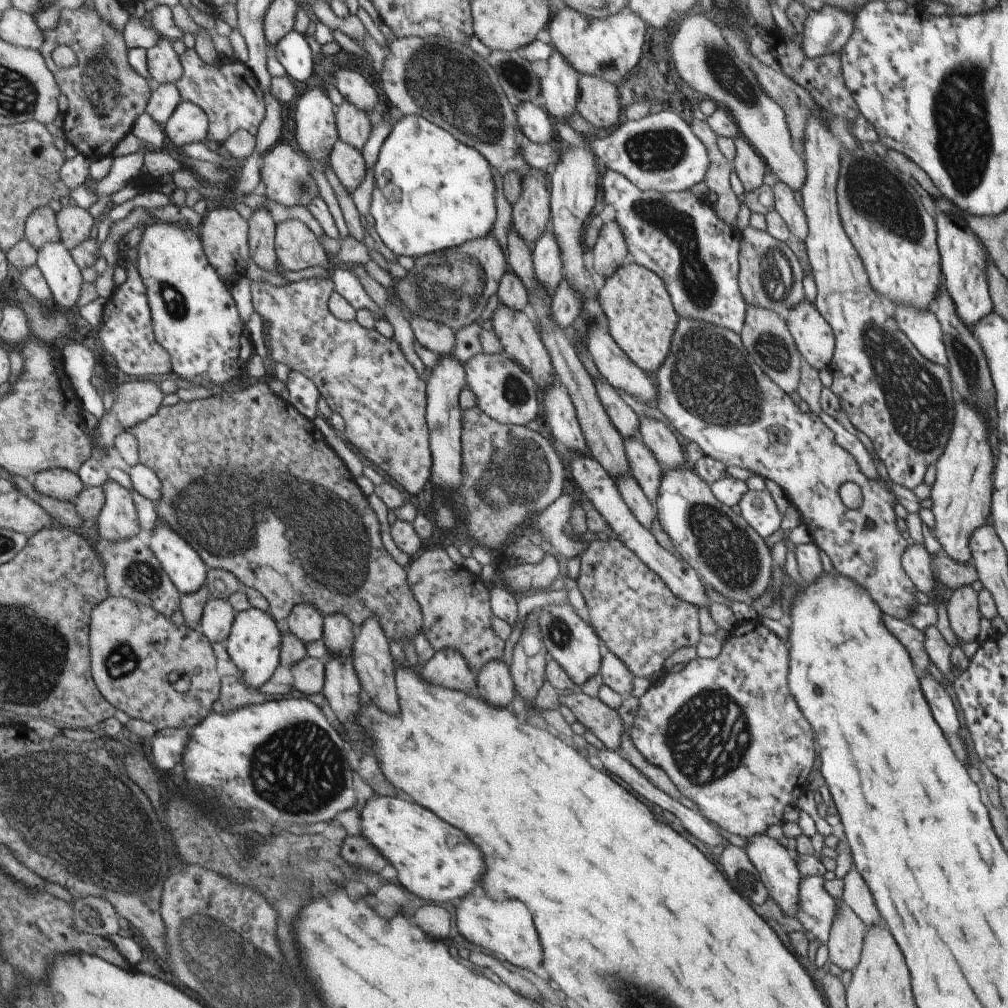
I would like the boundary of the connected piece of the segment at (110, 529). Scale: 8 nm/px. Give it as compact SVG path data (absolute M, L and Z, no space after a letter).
M111 479L103 484L103 488L105 505L97 519L99 536L105 536L111 542L137 536L141 532L141 520L131 492Z

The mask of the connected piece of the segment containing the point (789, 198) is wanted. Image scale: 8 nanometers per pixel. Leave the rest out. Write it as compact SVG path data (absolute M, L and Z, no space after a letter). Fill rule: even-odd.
M778 181L773 184L772 194L774 197L774 212L781 216L791 236L793 235L798 241L804 241L808 232L806 218L802 208L795 202L791 190Z

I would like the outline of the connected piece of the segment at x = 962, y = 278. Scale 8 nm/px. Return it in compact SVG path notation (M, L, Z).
M942 195L934 198L935 204L935 226L936 226L936 248L939 256L939 270L941 270L942 282L945 291L953 304L957 318L967 326L968 329L975 326L977 322L989 316L992 311L987 282L985 282L985 252L979 238L965 224L965 220L953 212L957 210Z

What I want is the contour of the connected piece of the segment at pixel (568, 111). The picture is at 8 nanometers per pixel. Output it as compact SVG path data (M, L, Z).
M557 50L551 52L547 64L545 76L538 80L543 102L541 107L547 115L567 123L576 110L579 74Z

